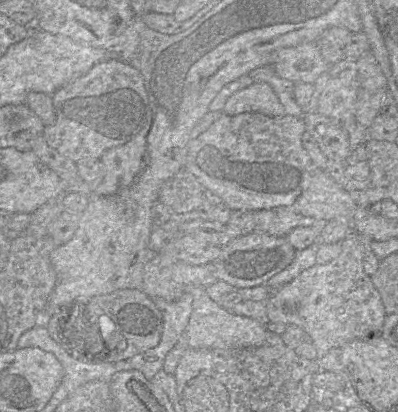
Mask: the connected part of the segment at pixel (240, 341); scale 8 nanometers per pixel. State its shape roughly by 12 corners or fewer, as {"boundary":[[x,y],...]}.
{"boundary":[[191,289],[185,343],[241,349],[266,343],[267,327]]}

